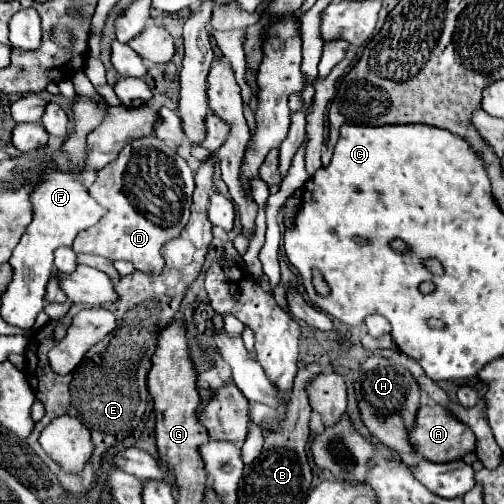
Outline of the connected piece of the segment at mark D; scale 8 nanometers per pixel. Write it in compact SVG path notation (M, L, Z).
M140 138L134 140L132 144L126 144L120 152L120 156L104 166L98 172L96 182L90 186L88 194L106 210L106 214L100 218L98 224L92 228L82 230L72 248L74 252L86 252L86 254L96 254L104 256L108 260L128 260L134 264L134 270L144 272L144 274L160 274L164 270L164 258L162 258L162 246L178 238L184 226L188 224L190 216L190 206L192 206L192 192L194 192L194 172L186 164L182 156L178 156L176 148L168 146L166 142L158 138Z

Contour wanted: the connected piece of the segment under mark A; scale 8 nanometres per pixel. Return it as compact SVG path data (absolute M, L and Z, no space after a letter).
M436 404L418 408L414 426L408 428L408 438L410 438L412 448L430 462L452 462L452 460L462 458L464 454L472 452L474 444L476 444L474 434L462 422L458 422L446 408L436 406Z

